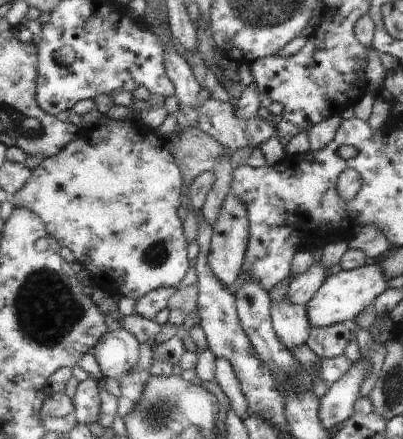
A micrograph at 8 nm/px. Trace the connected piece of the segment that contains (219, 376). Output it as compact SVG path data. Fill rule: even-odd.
M216 357L215 364L215 379L218 381L222 391L228 397L231 405L236 407L238 415L246 420L249 415L249 404L243 390L241 389L241 382L235 373L232 363L225 357Z

